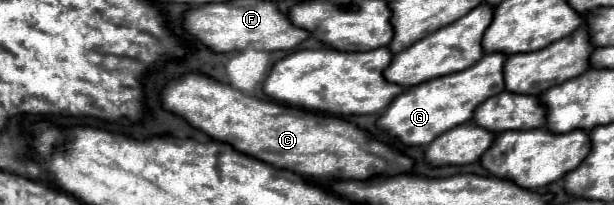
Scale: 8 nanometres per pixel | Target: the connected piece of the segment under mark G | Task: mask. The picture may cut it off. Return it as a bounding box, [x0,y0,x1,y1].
[377,53,505,145]

